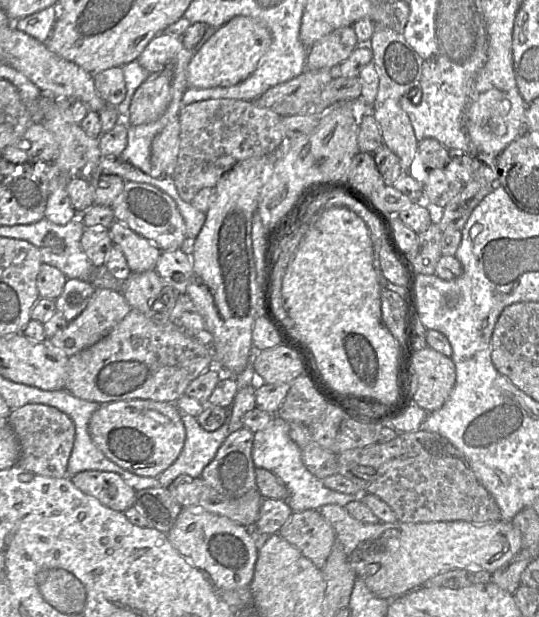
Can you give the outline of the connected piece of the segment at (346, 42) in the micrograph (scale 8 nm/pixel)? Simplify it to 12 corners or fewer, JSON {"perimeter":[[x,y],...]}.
{"perimeter":[[354,26],[309,49],[306,69],[338,67],[359,46]]}

